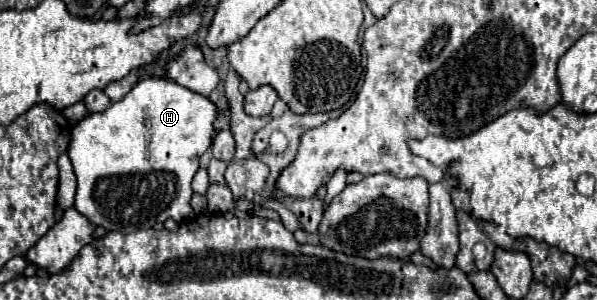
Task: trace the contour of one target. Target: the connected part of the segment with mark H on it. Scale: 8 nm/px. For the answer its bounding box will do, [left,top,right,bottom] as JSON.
[67,79,217,233]

